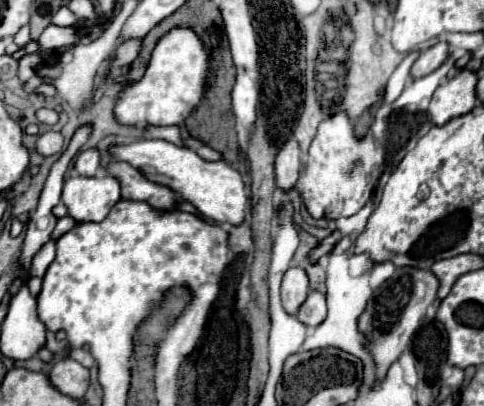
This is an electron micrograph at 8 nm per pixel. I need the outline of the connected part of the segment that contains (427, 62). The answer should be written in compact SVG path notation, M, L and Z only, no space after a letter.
M436 43L434 47L422 51L410 69L412 79L420 79L420 77L432 73L446 61L446 57L448 57L448 43Z

